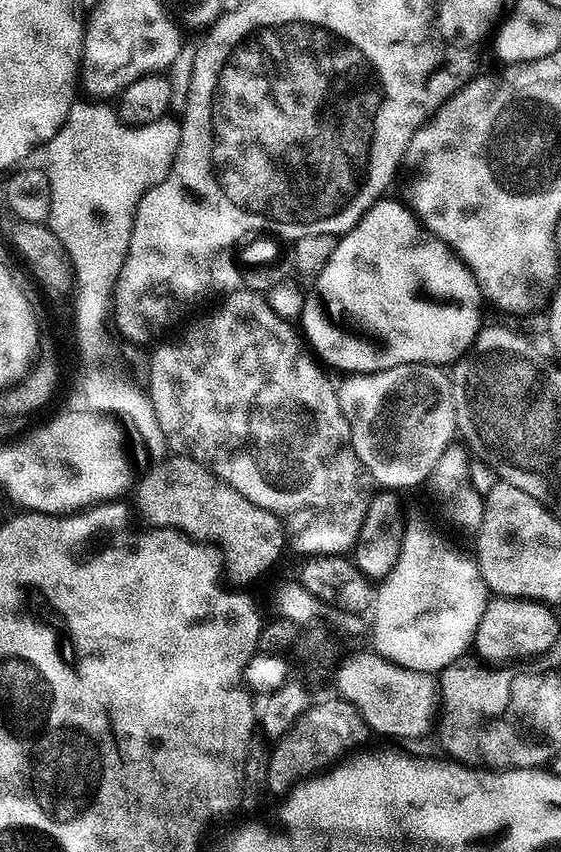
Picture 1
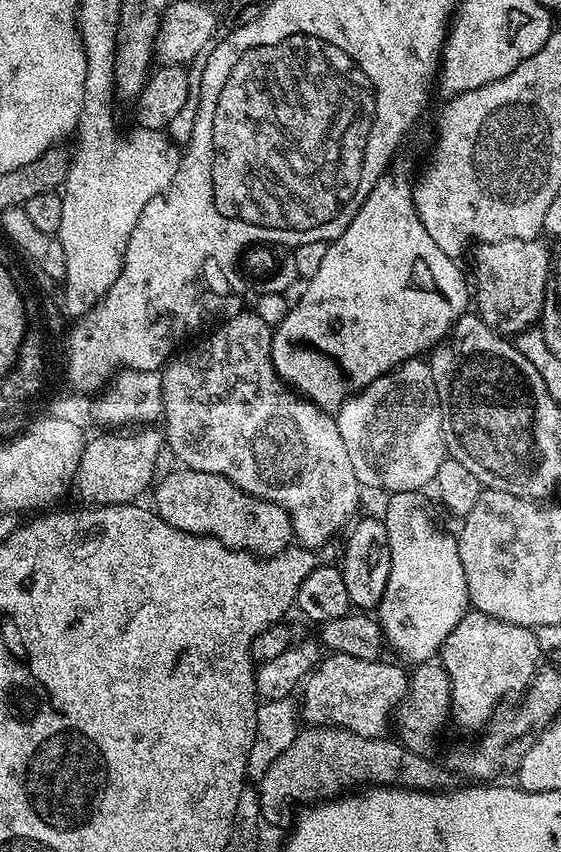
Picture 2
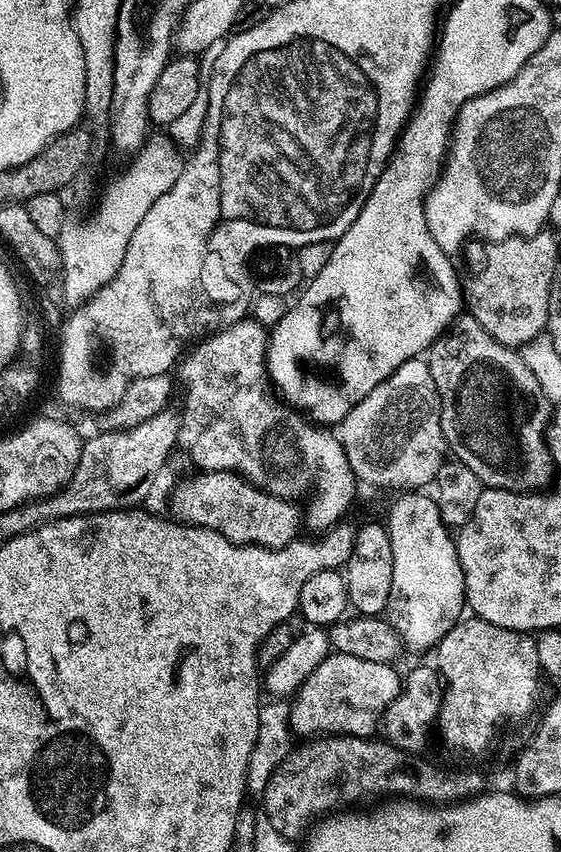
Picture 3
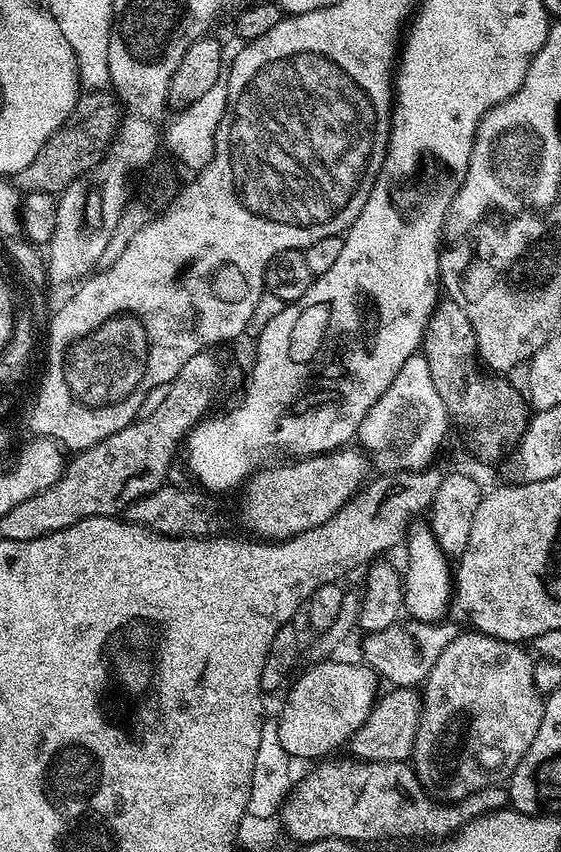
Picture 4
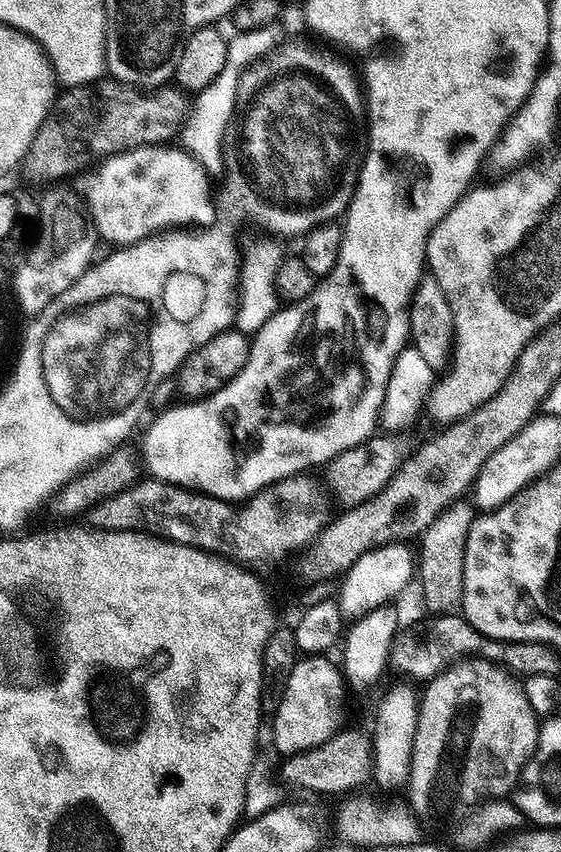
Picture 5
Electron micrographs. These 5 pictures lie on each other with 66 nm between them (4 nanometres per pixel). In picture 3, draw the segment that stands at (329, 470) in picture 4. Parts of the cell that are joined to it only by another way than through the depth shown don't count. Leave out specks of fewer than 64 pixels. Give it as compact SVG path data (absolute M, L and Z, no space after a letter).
M205 472L184 480L172 492L172 502L176 512L185 524L197 524L200 528L209 528L222 534L235 544L257 544L259 548L281 548L297 539L300 532L300 512L291 504L291 499L257 486L244 479L238 472Z

